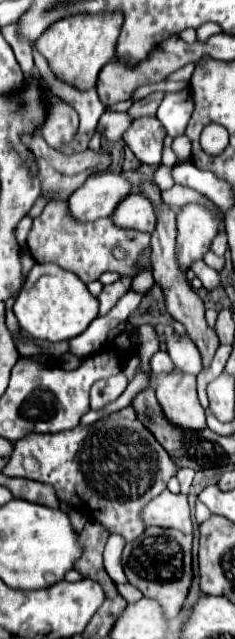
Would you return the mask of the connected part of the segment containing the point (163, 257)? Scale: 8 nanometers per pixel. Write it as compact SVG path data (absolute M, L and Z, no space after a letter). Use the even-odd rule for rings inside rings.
M143 184L143 194L147 198L151 198L157 204L157 214L159 214L159 224L157 228L151 232L151 262L153 262L153 278L155 282L161 286L163 296L165 296L165 308L167 312L179 320L187 334L193 338L193 342L197 344L201 356L203 356L203 366L211 364L211 358L215 354L215 350L219 348L219 338L215 334L213 328L209 328L209 324L205 322L205 304L201 300L201 296L191 288L185 270L179 266L179 260L175 256L175 238L177 238L177 228L175 228L175 210L169 208L167 204L161 202L159 196L159 188L155 184Z

